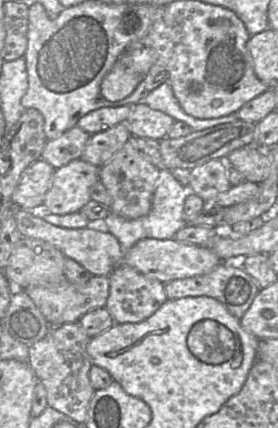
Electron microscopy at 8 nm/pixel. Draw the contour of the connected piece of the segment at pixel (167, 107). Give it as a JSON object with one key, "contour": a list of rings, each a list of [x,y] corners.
{"contour":[[[168,82],[161,84],[159,87],[151,91],[141,102],[144,102],[154,110],[159,110],[168,114],[175,121],[185,122],[193,131],[201,131],[220,124],[231,123],[238,120],[237,113],[231,113],[227,116],[211,119],[198,119],[188,115],[179,105]]]}

